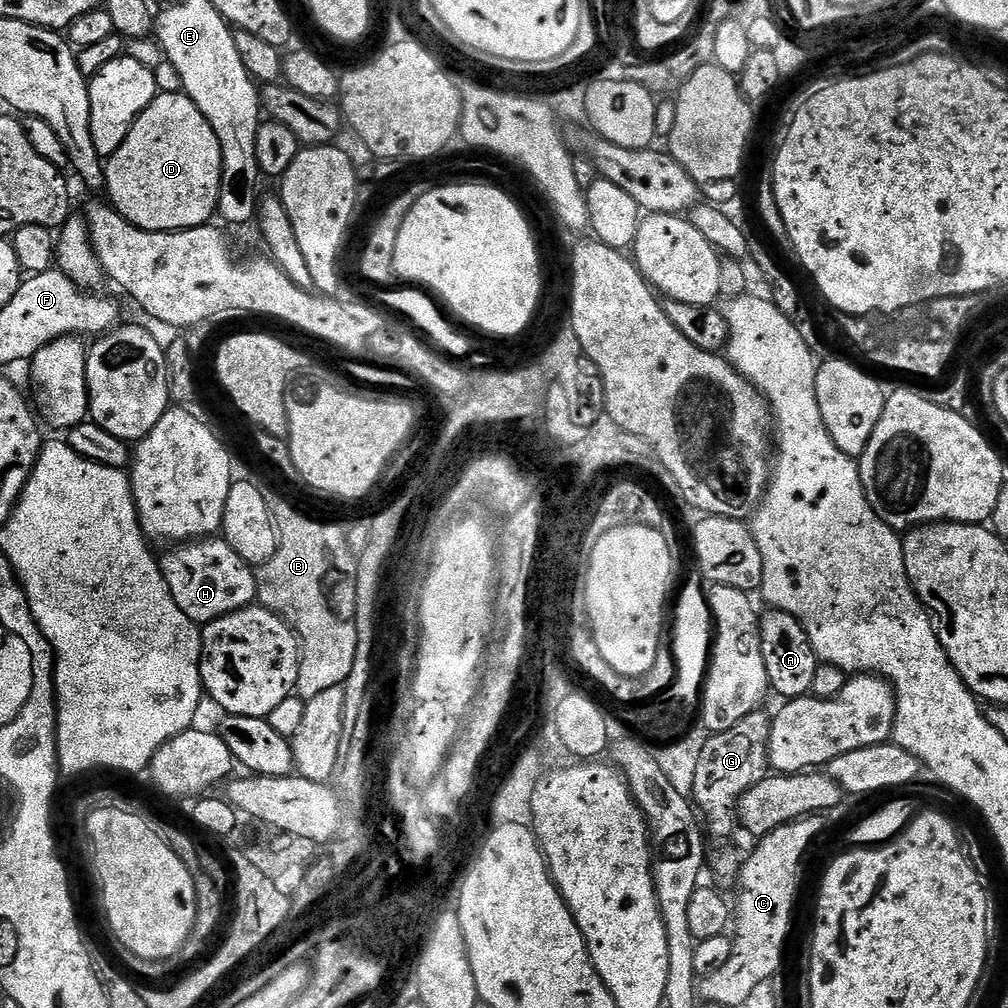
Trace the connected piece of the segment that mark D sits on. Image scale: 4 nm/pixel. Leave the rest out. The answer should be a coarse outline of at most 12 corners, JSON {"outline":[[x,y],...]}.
{"outline":[[183,91],[159,93],[106,168],[151,232],[217,215],[222,146]]}

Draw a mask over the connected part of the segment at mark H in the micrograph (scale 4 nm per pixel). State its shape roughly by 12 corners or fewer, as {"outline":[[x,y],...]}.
{"outline":[[222,536],[159,559],[198,626],[257,603],[253,567]]}

